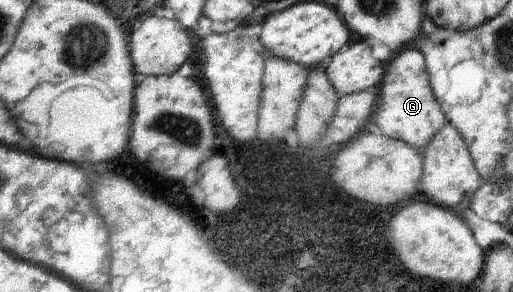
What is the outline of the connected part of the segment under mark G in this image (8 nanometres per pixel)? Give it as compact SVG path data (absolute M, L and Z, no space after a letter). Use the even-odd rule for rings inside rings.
M413 46L403 48L386 62L385 67L385 75L380 83L381 95L371 122L381 129L385 137L404 141L422 152L431 137L448 122L432 91L423 54Z

